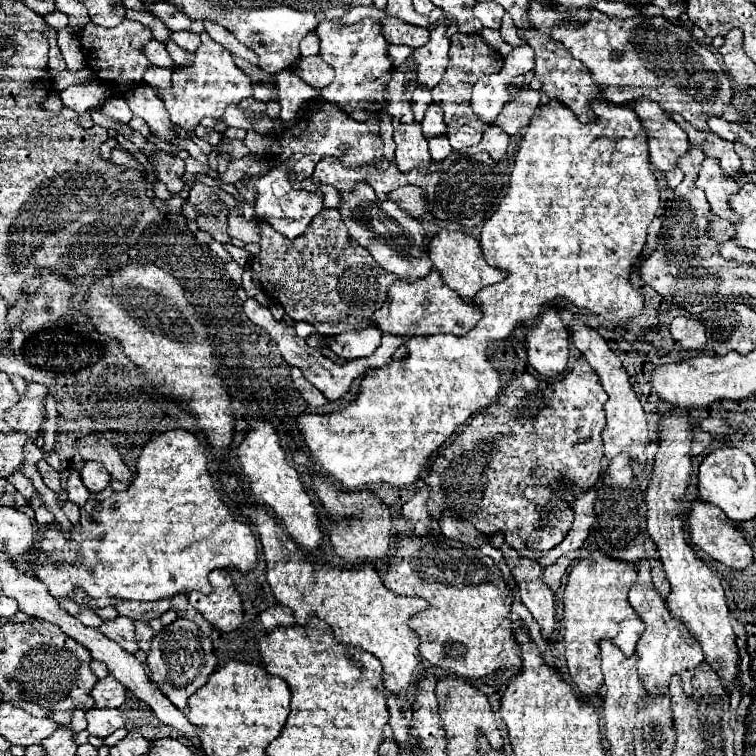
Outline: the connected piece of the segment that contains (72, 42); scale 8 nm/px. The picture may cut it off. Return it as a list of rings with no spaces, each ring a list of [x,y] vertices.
[[[67,26],[57,32],[57,42],[67,69],[77,71],[86,67],[83,51],[71,27]]]

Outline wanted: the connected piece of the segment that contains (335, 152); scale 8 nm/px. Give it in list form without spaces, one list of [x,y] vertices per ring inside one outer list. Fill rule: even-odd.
[[[317,101],[317,109],[313,109],[311,117],[303,117],[295,123],[285,123],[283,119],[271,119],[269,115],[255,115],[247,113],[239,105],[229,105],[223,115],[225,125],[229,127],[243,127],[253,129],[261,135],[275,135],[281,145],[281,153],[269,159],[269,171],[265,175],[251,175],[249,183],[255,187],[255,217],[267,219],[281,235],[285,235],[289,241],[301,237],[313,217],[321,213],[323,209],[323,195],[309,193],[305,189],[295,189],[291,185],[291,175],[297,181],[303,181],[311,177],[315,163],[323,157],[342,157],[347,167],[358,167],[363,163],[375,163],[383,157],[383,139],[377,133],[371,133],[367,129],[367,123],[355,121],[351,115],[343,113],[339,107],[331,105],[329,101]],[[345,147],[345,149],[341,149]],[[321,155],[321,157],[319,157]]]

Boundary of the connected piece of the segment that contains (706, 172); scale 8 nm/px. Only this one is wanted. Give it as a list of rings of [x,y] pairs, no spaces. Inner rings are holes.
[[[705,157],[705,161],[701,163],[697,187],[705,191],[713,213],[717,213],[720,218],[731,223],[739,221],[740,217],[736,218],[735,212],[730,210],[729,205],[729,195],[737,193],[739,185],[733,177],[727,177],[727,173],[723,173],[715,157]]]

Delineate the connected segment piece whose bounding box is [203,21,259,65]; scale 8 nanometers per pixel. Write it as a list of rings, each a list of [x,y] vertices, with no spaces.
[[[203,21],[203,25],[205,25],[205,31],[207,31],[217,43],[221,43],[229,53],[239,55],[239,57],[247,59],[247,61],[253,63],[253,65],[259,65],[259,57],[257,57],[251,49],[247,49],[245,45],[241,45],[227,29],[223,29],[221,25],[217,25],[215,21]]]

